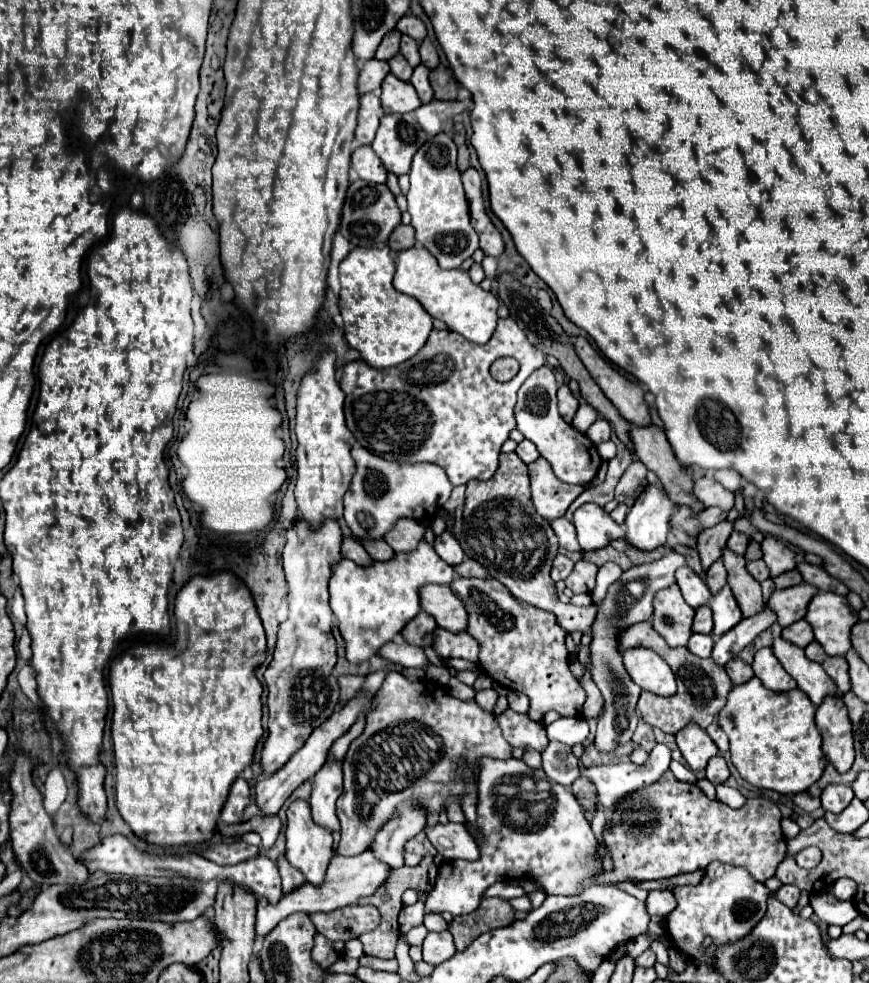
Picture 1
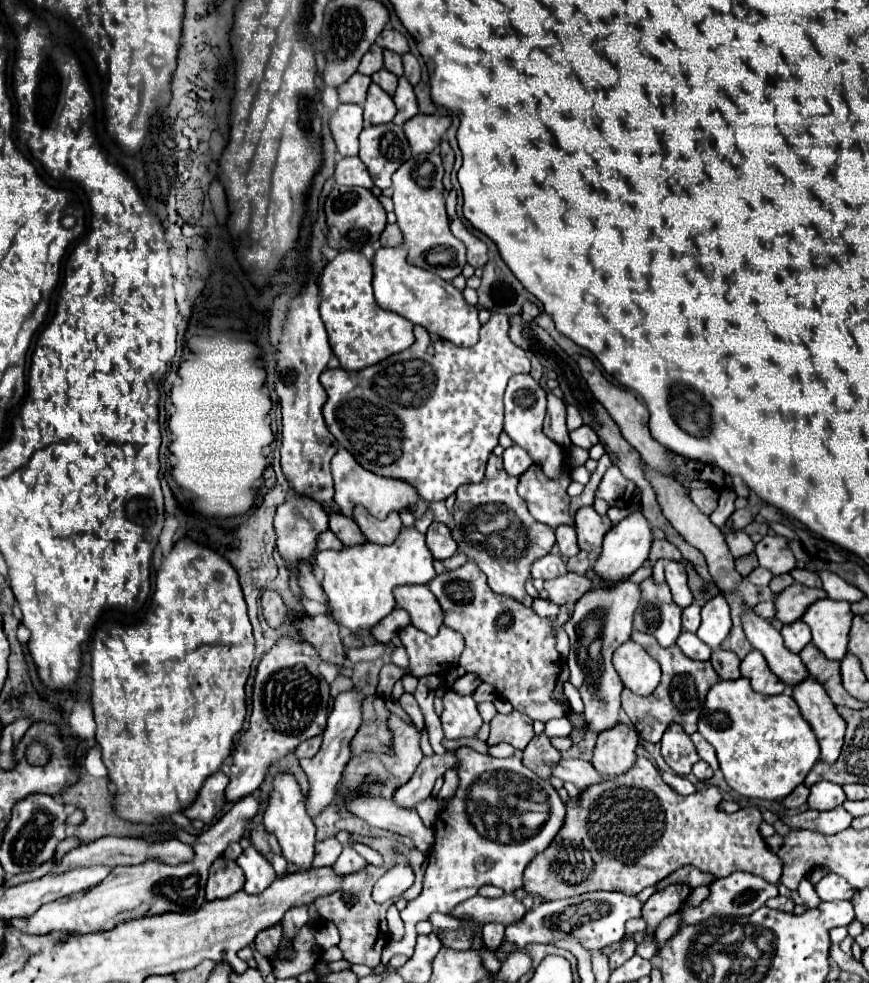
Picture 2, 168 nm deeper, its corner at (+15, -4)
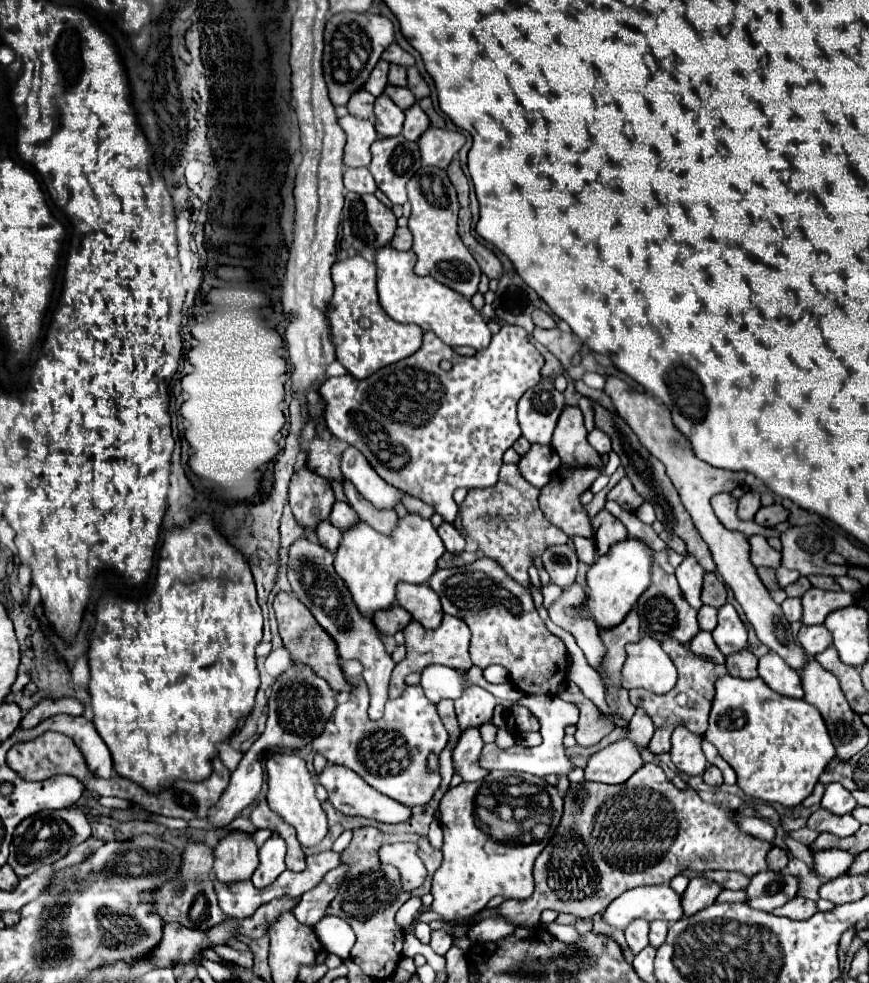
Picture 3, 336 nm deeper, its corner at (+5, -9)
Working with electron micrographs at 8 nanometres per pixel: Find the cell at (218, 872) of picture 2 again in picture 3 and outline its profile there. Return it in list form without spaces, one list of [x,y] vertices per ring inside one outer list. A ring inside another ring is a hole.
[[[230,831],[214,847],[214,877],[222,883],[246,881],[258,867],[258,847],[250,833]]]

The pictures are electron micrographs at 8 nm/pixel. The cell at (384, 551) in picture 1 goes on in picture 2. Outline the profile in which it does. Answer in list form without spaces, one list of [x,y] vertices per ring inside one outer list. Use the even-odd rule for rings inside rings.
[[[330,514],[330,530],[340,538],[344,546],[356,546],[366,542],[358,524],[342,514]]]

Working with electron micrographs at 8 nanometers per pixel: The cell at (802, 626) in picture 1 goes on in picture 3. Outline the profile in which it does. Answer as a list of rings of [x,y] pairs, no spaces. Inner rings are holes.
[[[802,625],[798,641],[808,655],[818,655],[832,643],[832,635],[824,625],[812,625],[812,627]]]

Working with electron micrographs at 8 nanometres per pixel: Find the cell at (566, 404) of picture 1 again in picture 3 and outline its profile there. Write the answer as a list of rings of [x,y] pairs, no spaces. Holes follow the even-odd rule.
[[[564,407],[554,437],[552,437],[552,449],[558,453],[560,461],[568,469],[582,469],[594,465],[596,469],[602,469],[602,457],[596,455],[596,451],[586,441],[586,427],[582,419],[582,411],[578,407]]]

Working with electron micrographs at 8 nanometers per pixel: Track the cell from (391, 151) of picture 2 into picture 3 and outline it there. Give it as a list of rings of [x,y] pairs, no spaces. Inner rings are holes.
[[[398,135],[374,141],[370,151],[372,163],[368,169],[374,175],[378,189],[394,205],[404,205],[408,201],[406,183],[420,169],[418,145]]]

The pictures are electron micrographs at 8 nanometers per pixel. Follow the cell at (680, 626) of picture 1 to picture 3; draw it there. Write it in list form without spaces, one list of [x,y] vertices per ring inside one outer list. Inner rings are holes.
[[[652,563],[652,583],[640,595],[640,599],[636,603],[636,611],[638,611],[638,617],[640,617],[642,633],[650,635],[658,641],[666,641],[666,639],[674,637],[680,643],[688,643],[700,631],[698,621],[696,621],[696,609],[692,609],[686,603],[686,599],[682,597],[682,591],[678,587],[676,577],[664,573],[658,563]]]

